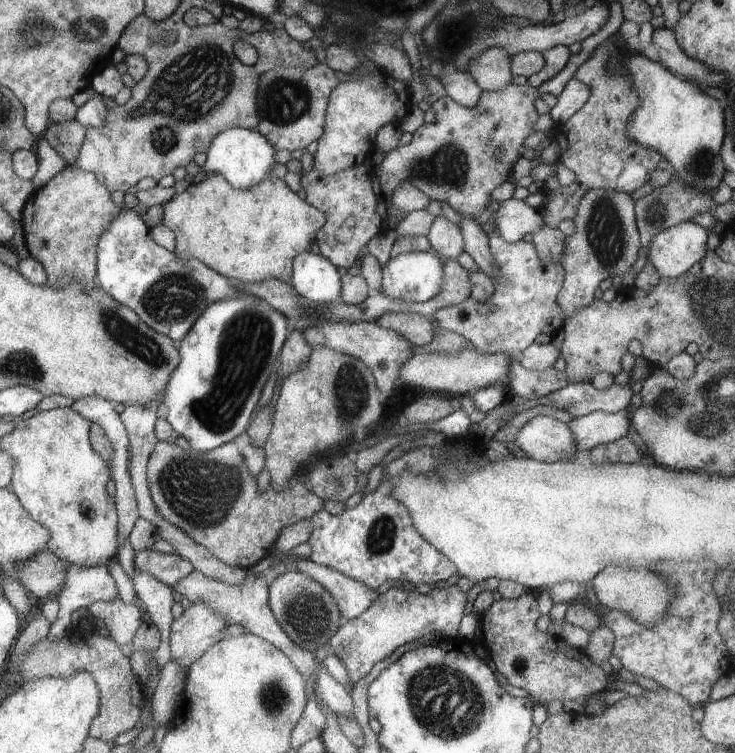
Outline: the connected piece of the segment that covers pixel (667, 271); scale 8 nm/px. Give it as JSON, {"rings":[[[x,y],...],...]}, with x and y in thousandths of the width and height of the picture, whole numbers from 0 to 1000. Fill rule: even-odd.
{"rings":[[[918,297],[886,316],[880,329],[880,348],[886,348],[888,359],[899,369],[918,372],[959,343],[962,313],[965,308],[948,297]]]}

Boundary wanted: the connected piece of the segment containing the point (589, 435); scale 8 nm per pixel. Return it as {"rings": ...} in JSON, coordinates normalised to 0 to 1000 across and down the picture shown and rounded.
{"rings":[[[842,544],[837,550],[826,547],[804,547],[793,555],[782,555],[774,560],[774,568],[782,579],[785,598],[807,598],[818,590],[831,590],[856,574],[853,544]]]}

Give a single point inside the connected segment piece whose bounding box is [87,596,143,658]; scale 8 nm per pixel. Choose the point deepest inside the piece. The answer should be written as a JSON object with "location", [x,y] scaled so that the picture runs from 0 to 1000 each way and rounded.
{"location":[165,823]}

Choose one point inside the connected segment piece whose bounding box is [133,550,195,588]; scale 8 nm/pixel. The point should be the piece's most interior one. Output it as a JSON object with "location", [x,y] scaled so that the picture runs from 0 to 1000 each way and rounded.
{"location":[227,754]}

